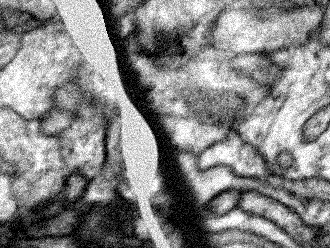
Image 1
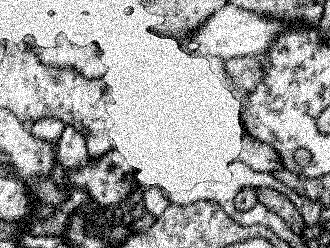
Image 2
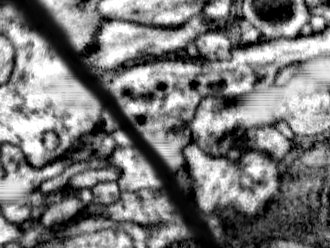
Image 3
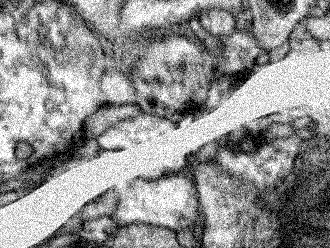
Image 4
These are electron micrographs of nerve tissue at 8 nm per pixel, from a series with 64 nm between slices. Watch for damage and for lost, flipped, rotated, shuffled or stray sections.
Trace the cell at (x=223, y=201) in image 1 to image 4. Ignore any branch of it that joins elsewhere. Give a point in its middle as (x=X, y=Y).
(x=100, y=232)

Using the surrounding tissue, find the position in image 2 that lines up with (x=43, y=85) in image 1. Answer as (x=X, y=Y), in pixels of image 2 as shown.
(x=36, y=87)

